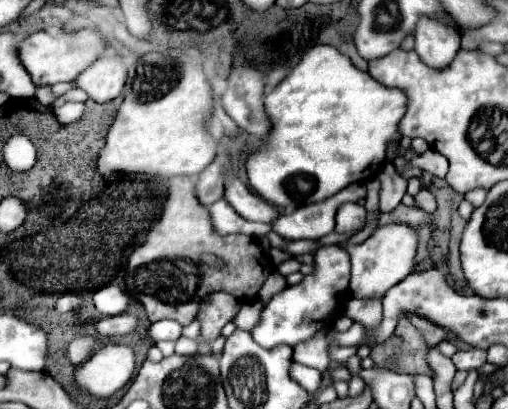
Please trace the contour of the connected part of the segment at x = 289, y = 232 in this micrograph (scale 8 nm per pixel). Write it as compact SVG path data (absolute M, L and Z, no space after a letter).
M351 184L323 202L307 204L291 214L283 214L273 222L273 230L285 240L301 240L301 238L319 240L333 232L337 208L349 200L357 202L359 198L365 198L365 194L367 188L363 184Z

